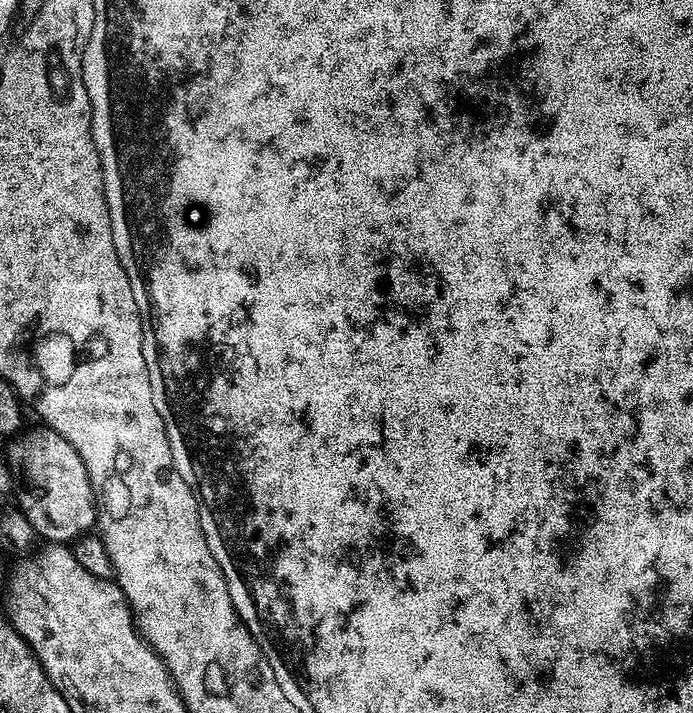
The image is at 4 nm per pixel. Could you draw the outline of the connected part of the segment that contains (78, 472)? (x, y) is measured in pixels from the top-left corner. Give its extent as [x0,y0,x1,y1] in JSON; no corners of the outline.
[8,426,96,542]

